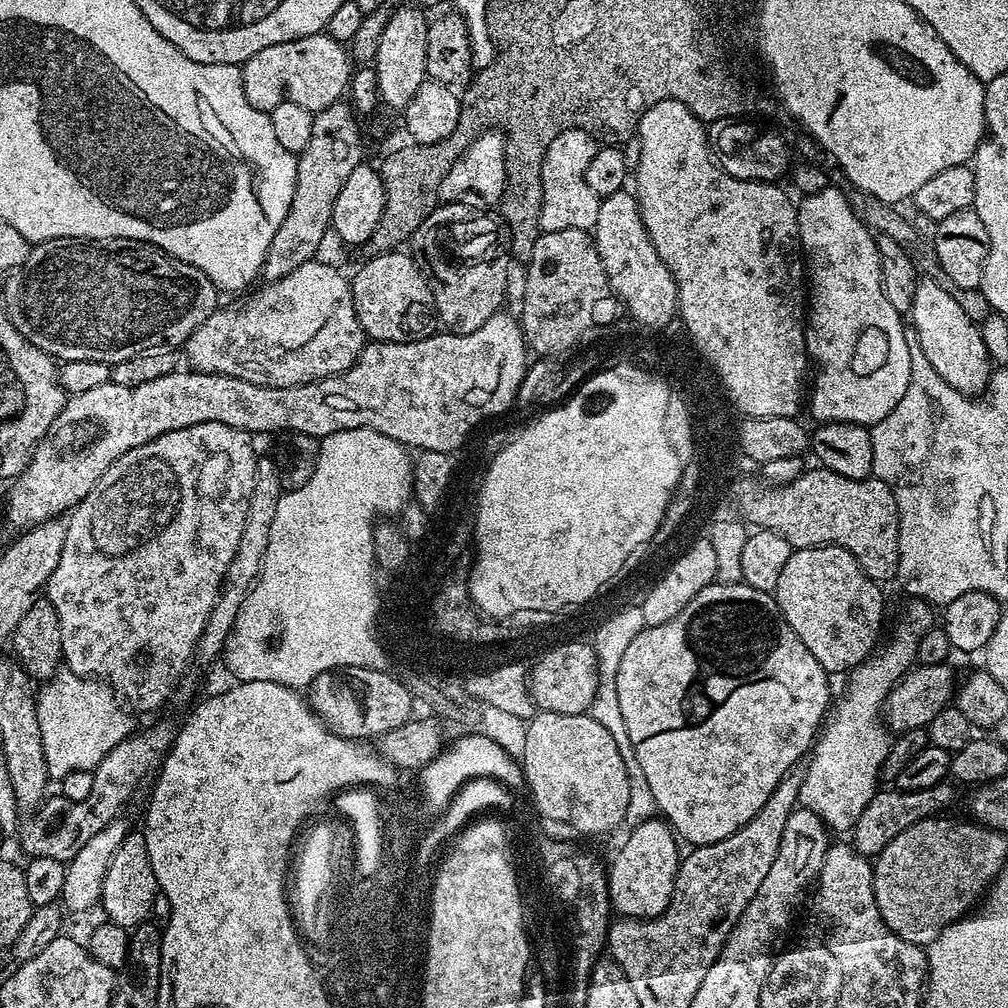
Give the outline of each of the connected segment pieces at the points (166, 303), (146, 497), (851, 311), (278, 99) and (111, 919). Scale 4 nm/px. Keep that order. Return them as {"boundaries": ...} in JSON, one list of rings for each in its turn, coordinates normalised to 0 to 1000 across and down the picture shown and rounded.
{"boundaries":[[[[77,236],[41,238],[32,242],[26,260],[22,260],[20,266],[15,266],[14,269],[3,275],[2,282],[4,282],[2,301],[8,309],[8,317],[18,327],[18,331],[22,331],[22,335],[26,335],[26,339],[38,343],[38,347],[42,347],[47,353],[60,359],[80,357],[81,359],[101,359],[110,363],[138,353],[140,347],[149,347],[149,343],[169,343],[178,346],[180,343],[186,342],[188,331],[192,331],[192,327],[196,327],[196,323],[200,323],[200,319],[204,319],[204,315],[208,315],[208,312],[212,312],[216,305],[214,282],[208,280],[208,276],[204,276],[204,272],[200,272],[200,268],[165,252],[160,246],[154,246],[152,242],[142,242],[140,238],[126,238],[125,236],[116,238],[78,238]]],[[[200,419],[181,427],[169,427],[117,453],[105,470],[97,474],[89,490],[85,490],[85,494],[70,505],[65,516],[67,525],[65,538],[62,538],[62,552],[58,554],[58,562],[54,562],[54,569],[50,569],[46,580],[46,594],[54,601],[58,621],[62,625],[62,655],[66,666],[104,676],[128,703],[147,706],[150,702],[161,701],[167,690],[169,694],[183,668],[188,666],[188,656],[194,650],[196,633],[208,613],[208,605],[212,605],[214,594],[218,592],[222,572],[226,570],[226,563],[228,558],[232,558],[232,550],[236,546],[236,538],[240,538],[240,522],[244,522],[244,506],[252,486],[256,455],[250,437],[247,430],[220,419]]],[[[822,185],[798,194],[795,199],[790,215],[794,244],[800,259],[800,274],[804,279],[798,334],[802,356],[808,362],[808,372],[804,377],[807,418],[815,421],[839,419],[864,423],[875,419],[875,415],[879,415],[879,411],[883,411],[883,407],[887,407],[887,403],[895,399],[895,391],[899,391],[899,383],[903,383],[899,321],[893,318],[896,317],[894,311],[883,304],[883,296],[879,296],[877,291],[869,234],[866,228],[847,214],[837,191],[828,185]]],[[[316,32],[256,50],[252,58],[240,64],[240,70],[242,96],[248,105],[269,113],[272,105],[280,105],[280,101],[293,101],[295,105],[304,105],[304,109],[313,113],[323,109],[323,105],[338,102],[339,96],[346,90],[351,61],[338,41]]],[[[139,823],[128,824],[127,829],[121,831],[121,839],[117,839],[117,843],[113,843],[113,851],[109,851],[109,859],[105,863],[104,873],[100,877],[98,900],[103,900],[103,905],[107,908],[104,909],[106,916],[116,917],[130,923],[144,916],[150,910],[147,908],[150,907],[151,900],[155,897],[155,889],[157,893],[153,859],[149,859],[149,847],[145,843],[143,826]]]]}

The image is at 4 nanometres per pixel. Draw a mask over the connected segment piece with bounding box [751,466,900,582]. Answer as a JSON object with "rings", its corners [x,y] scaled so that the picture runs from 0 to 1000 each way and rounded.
{"rings":[[[807,462],[792,474],[788,474],[788,478],[764,483],[762,493],[755,492],[751,486],[745,491],[748,494],[746,514],[753,516],[754,519],[764,520],[764,526],[776,530],[788,546],[811,544],[813,540],[834,540],[836,544],[849,551],[853,564],[859,568],[862,575],[878,577],[877,575],[884,576],[888,572],[891,565],[893,511],[885,484],[879,482],[879,478],[868,474],[860,476],[835,474],[835,470],[827,470],[822,464]]]}

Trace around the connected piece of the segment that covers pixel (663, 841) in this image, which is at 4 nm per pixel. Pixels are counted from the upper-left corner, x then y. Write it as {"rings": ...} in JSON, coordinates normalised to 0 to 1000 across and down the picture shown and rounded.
{"rings":[[[658,813],[639,813],[626,822],[627,826],[619,833],[619,838],[611,845],[611,850],[601,861],[601,888],[610,904],[624,913],[648,913],[661,903],[669,887],[669,875],[675,862],[677,845],[671,842],[672,830]]]}

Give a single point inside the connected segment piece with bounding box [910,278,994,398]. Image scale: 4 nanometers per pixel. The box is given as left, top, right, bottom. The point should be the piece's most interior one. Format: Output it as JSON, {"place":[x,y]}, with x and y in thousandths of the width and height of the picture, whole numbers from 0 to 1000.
{"place":[944,339]}

